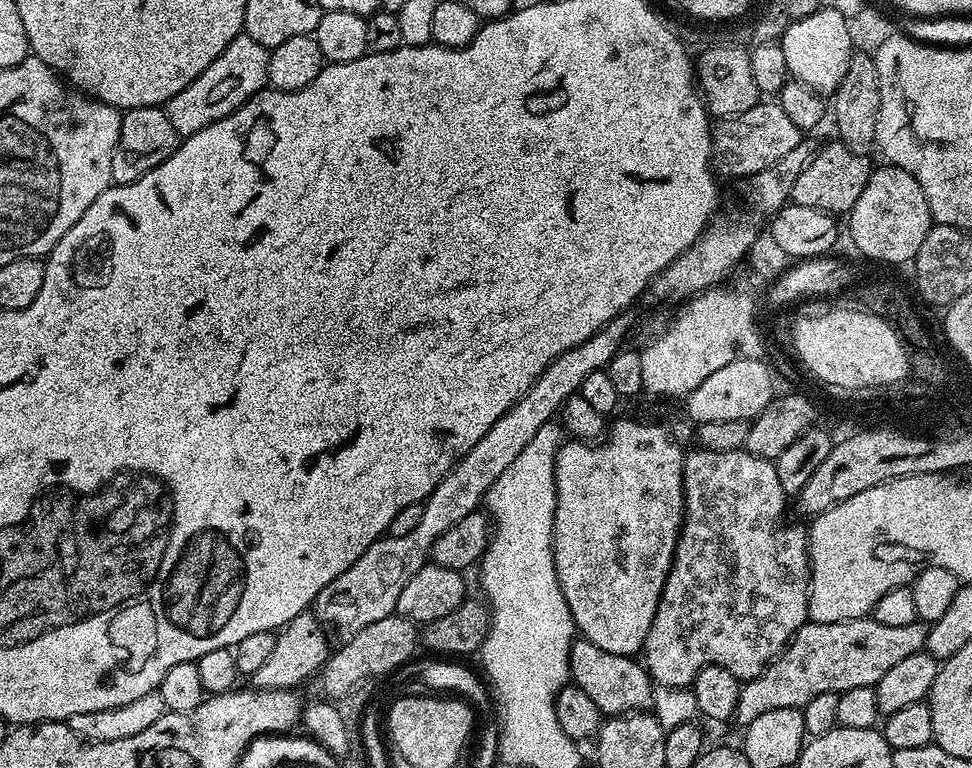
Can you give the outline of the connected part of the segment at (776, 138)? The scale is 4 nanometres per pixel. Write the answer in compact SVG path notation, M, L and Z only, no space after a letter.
M761 102L750 106L750 110L738 113L735 118L724 118L714 128L714 144L724 152L736 152L736 172L740 178L753 176L755 172L774 166L778 158L794 150L802 143L802 129L790 122L790 117L782 111L779 103Z

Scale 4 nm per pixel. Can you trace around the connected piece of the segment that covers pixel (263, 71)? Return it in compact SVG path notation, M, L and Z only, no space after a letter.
M241 34L234 37L230 46L226 46L226 50L190 86L183 88L164 105L175 132L182 138L192 136L206 125L228 116L267 85L268 66L269 49L249 36Z

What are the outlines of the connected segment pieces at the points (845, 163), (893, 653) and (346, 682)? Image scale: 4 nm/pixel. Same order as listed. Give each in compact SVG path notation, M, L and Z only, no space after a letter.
M843 142L835 143L826 145L817 156L815 153L810 163L796 175L790 197L791 203L810 206L814 210L822 210L829 214L847 214L852 211L854 202L866 186L873 165L868 164L866 157L859 156L855 152L855 147Z
M870 616L854 620L844 620L842 623L818 623L807 621L796 630L790 639L788 647L765 668L764 673L747 681L741 687L738 706L736 707L735 723L747 726L758 718L758 714L766 714L766 710L786 710L787 708L803 708L814 697L824 693L841 693L858 686L873 687L881 676L890 670L897 662L910 654L921 651L928 637L929 625L917 620L908 626L885 626Z
M395 614L382 618L378 622L370 622L370 626L357 628L352 637L333 651L322 667L324 688L332 698L348 695L357 686L365 683L367 676L384 676L395 668L400 668L416 652L417 625L404 616Z

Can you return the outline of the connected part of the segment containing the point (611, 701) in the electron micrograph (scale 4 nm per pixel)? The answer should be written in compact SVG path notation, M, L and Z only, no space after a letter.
M580 638L572 645L568 666L571 679L582 690L586 690L601 714L618 717L621 714L639 713L652 703L654 681L643 663L637 662L633 657L610 654L589 640Z

